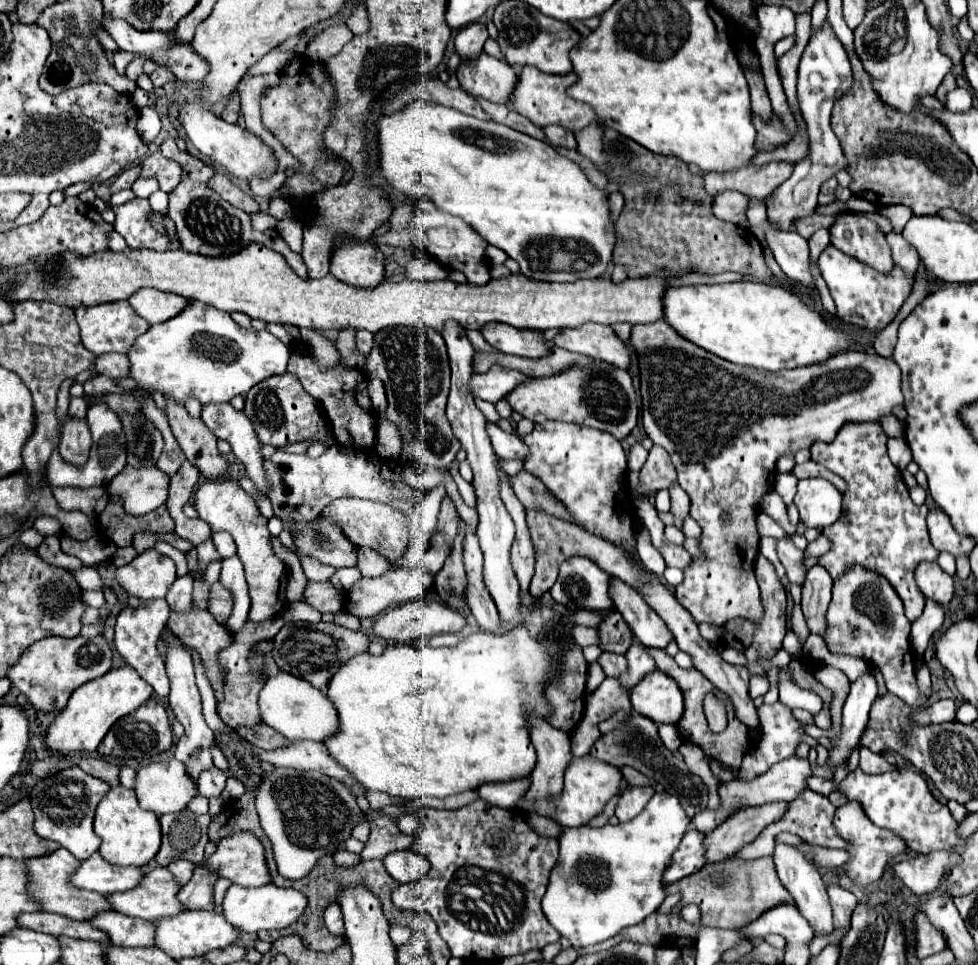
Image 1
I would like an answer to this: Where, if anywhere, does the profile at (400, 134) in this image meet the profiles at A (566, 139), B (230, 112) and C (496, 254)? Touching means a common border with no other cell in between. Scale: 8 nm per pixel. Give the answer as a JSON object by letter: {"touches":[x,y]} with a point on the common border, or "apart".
{"A":{"touches":[550,144]},"B":"apart","C":{"touches":[500,248]}}

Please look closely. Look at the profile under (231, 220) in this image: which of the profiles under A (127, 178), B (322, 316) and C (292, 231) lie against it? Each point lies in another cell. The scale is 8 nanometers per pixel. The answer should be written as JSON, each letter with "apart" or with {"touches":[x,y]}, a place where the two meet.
{"A":"apart","B":{"touches":[244,249]},"C":{"touches":[286,242]}}

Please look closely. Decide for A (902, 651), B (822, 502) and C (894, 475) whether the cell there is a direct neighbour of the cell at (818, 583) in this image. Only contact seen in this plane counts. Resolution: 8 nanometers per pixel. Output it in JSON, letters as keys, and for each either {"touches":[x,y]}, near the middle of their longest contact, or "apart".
{"A":{"touches":[827,608]},"B":"apart","C":{"touches":[826,570]}}

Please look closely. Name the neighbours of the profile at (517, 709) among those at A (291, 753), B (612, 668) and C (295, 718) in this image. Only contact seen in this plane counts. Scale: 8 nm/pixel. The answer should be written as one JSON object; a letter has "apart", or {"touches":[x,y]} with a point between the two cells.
{"A":{"touches":[341,765]},"B":"apart","C":{"touches":[336,713]}}

